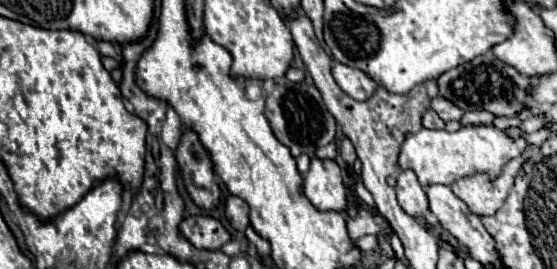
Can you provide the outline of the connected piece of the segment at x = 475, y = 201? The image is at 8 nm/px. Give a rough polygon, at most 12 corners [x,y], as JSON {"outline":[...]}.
{"outline":[[523,156],[511,160],[495,182],[467,176],[453,184],[475,216],[503,206]]}

